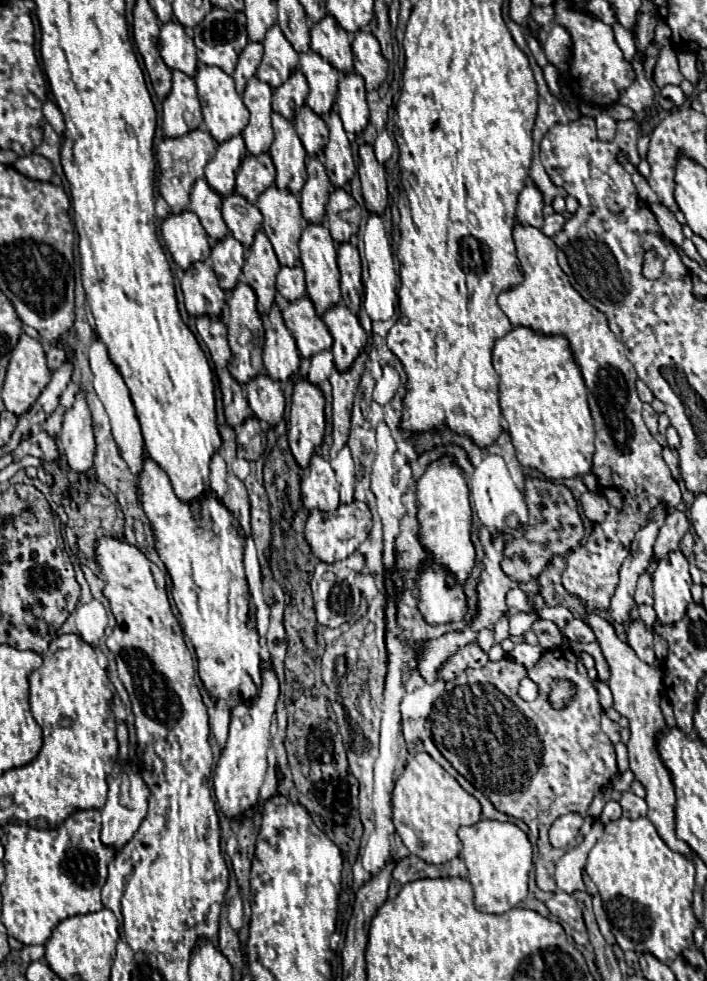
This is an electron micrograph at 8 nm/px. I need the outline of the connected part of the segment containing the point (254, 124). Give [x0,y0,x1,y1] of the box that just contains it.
[243,77,271,155]

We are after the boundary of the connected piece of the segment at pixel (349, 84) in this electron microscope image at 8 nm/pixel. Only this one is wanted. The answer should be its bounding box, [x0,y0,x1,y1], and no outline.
[335,73,369,133]

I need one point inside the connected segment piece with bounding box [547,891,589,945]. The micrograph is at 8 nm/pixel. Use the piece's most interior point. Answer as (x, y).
(562, 905)

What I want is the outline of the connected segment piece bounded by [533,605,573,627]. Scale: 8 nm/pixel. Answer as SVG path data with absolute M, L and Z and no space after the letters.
M557 605L557 607L543 607L543 609L533 609L541 619L549 619L549 621L553 621L557 627L563 627L565 623L569 623L571 619L573 619L573 615L571 615L571 611L569 609L565 609L565 607L561 607L561 605Z

